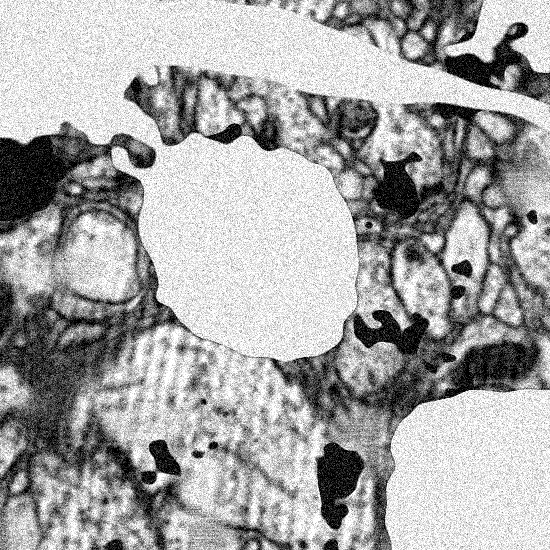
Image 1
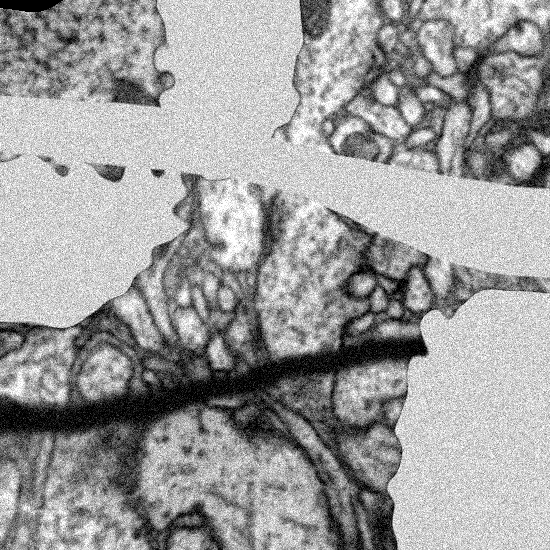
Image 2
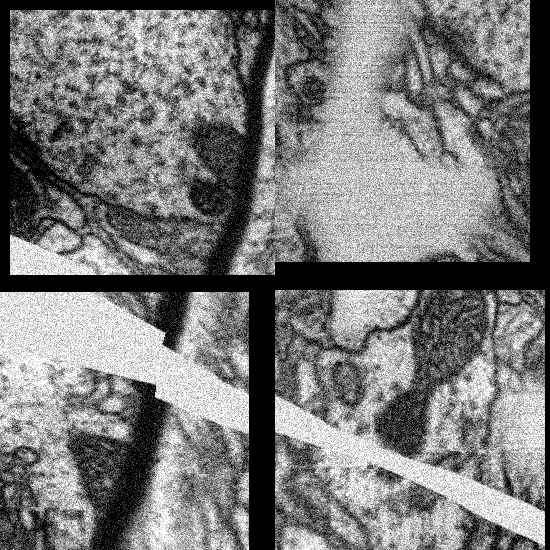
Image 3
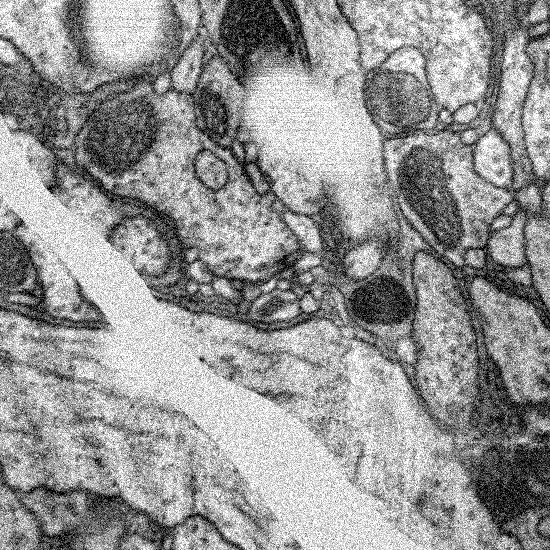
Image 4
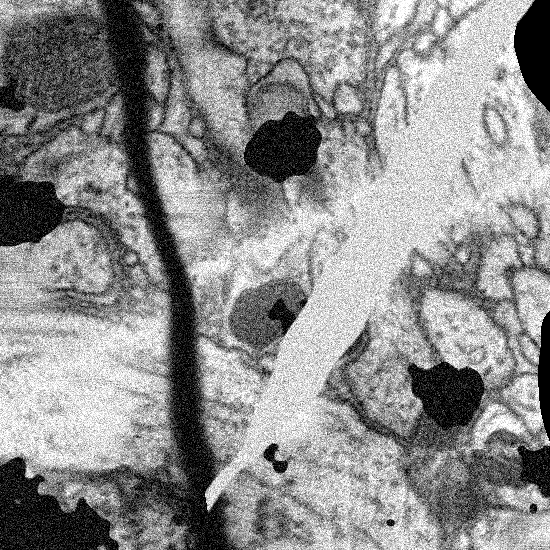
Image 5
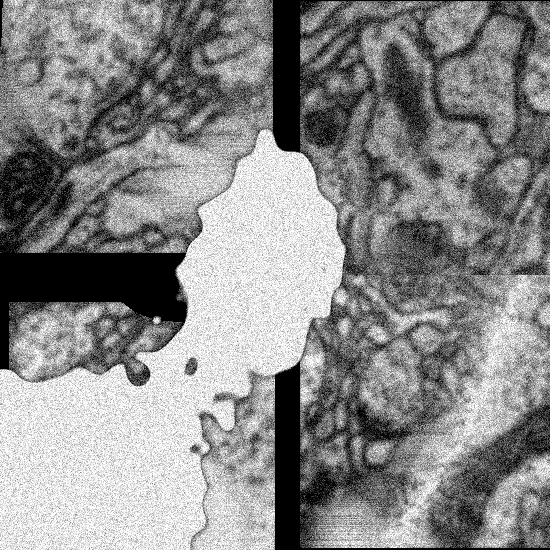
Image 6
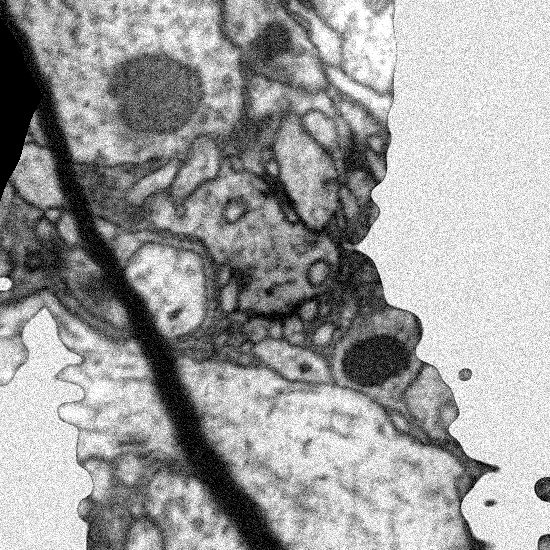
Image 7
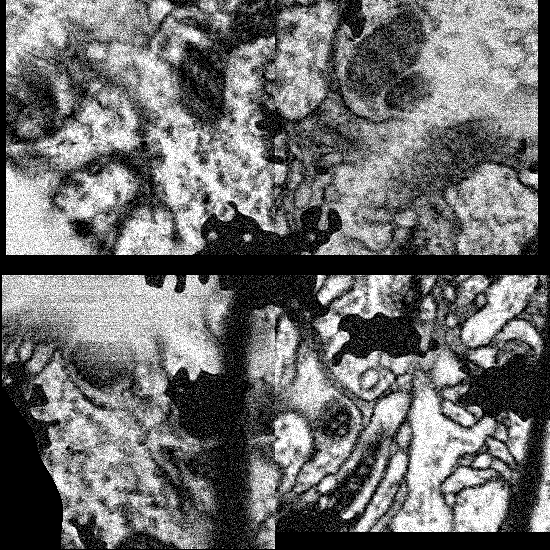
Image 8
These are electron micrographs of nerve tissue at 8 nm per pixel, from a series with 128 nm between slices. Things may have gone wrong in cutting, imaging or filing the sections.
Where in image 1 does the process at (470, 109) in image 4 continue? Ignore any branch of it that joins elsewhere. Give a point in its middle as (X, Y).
(414, 47)

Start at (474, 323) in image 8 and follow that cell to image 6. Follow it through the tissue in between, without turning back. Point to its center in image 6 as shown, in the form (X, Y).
(248, 69)

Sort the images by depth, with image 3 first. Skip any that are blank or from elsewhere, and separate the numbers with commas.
3, 6, 8, 2, 1, 7, 5, 4

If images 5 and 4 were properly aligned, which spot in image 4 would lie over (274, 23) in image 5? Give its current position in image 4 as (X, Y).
(390, 18)

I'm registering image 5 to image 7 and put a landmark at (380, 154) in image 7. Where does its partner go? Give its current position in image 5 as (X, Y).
(229, 131)

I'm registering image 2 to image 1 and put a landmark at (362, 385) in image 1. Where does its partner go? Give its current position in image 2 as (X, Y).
(367, 434)

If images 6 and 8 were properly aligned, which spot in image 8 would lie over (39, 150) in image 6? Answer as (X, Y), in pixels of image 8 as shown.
(339, 395)

